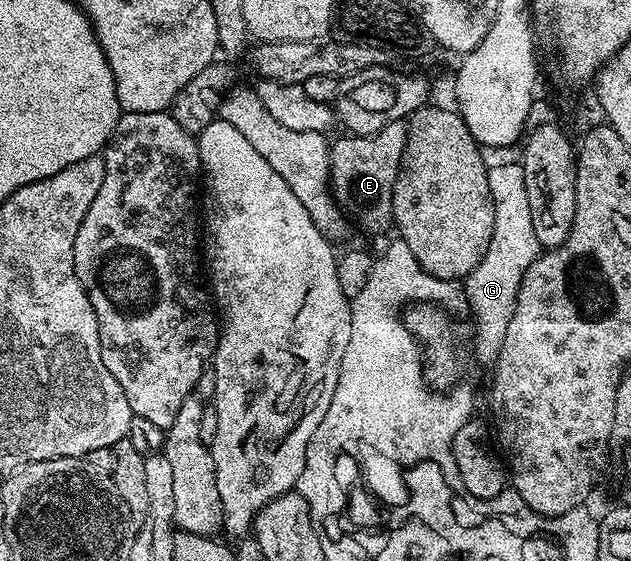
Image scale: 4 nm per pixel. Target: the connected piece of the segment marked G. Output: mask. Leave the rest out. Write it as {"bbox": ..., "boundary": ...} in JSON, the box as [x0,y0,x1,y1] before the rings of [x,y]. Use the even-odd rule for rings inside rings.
{"bbox":[464,162,540,369],"boundary":[[[521,162],[498,163],[495,167],[493,164],[488,170],[488,189],[492,193],[494,206],[492,241],[488,241],[488,253],[484,253],[480,265],[476,265],[476,269],[472,269],[472,273],[464,280],[466,306],[469,314],[474,314],[474,355],[486,369],[493,368],[494,362],[500,357],[500,345],[504,345],[504,336],[508,334],[508,321],[512,321],[512,313],[516,309],[516,297],[522,278],[532,261],[540,254],[536,233],[532,230],[532,209],[528,209],[528,193],[524,189],[524,169]]]}

